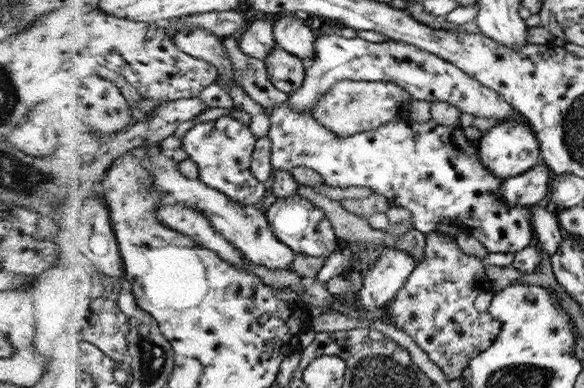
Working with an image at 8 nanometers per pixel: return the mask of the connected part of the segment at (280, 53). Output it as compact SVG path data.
M277 47L266 61L271 80L278 89L294 94L305 84L308 66L301 57Z

